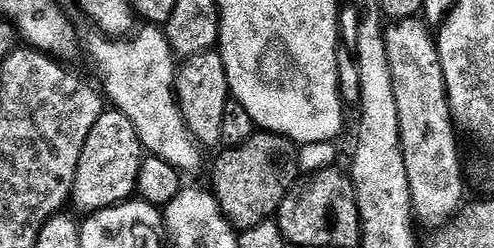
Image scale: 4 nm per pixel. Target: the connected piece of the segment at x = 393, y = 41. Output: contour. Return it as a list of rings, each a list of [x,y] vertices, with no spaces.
[[[417,16],[391,21],[384,33],[414,217],[421,225],[423,222],[426,226],[441,228],[450,225],[464,202],[462,164],[458,160],[458,140],[454,136],[456,123],[450,116],[438,48],[428,31],[423,19]]]

